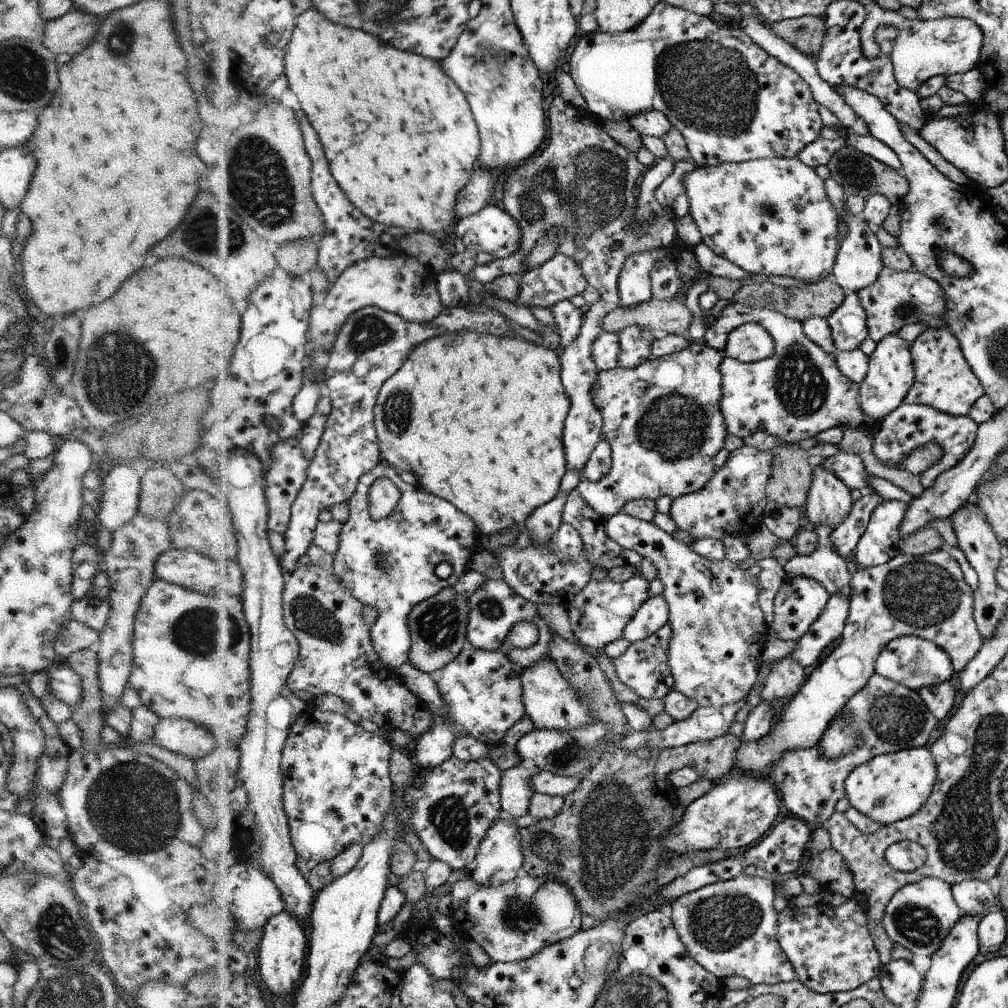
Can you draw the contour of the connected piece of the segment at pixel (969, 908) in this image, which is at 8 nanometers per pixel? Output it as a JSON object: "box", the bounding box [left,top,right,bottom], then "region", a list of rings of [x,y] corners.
{"box":[953,879,1000,917],"region":[[[974,879],[959,882],[953,885],[953,893],[957,905],[966,910],[967,916],[983,917],[1000,907],[999,897],[992,892],[988,881]]]}

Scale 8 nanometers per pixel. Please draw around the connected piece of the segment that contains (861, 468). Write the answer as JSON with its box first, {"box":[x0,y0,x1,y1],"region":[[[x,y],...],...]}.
{"box":[820,451,869,491],"region":[[[840,451],[834,456],[821,460],[820,466],[824,470],[833,471],[851,491],[867,491],[869,471],[866,470],[861,455]]]}

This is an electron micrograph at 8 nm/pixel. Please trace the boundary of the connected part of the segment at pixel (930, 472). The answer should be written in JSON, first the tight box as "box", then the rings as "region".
{"box":[872,403,979,487],"region":[[[902,403],[896,410],[893,410],[888,416],[877,425],[876,433],[872,436],[872,450],[874,456],[880,464],[898,469],[902,466],[902,460],[916,448],[924,444],[938,444],[941,446],[938,462],[928,466],[920,474],[923,486],[930,487],[934,480],[942,472],[950,470],[956,466],[970,452],[976,440],[976,432],[979,424],[976,424],[968,415],[954,416],[928,405],[915,405]]]}

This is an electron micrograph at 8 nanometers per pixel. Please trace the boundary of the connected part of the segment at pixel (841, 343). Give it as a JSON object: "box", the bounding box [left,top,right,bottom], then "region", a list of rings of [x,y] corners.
{"box":[827,292,868,351],"region":[[[852,292],[827,318],[838,350],[852,351],[859,348],[868,337],[866,311],[857,293]]]}

